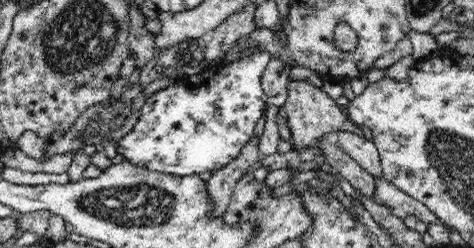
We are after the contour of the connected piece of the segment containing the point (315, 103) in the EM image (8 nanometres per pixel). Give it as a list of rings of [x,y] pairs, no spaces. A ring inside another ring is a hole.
[[[289,79],[289,91],[283,110],[287,115],[287,125],[291,134],[293,150],[302,151],[315,148],[323,139],[337,135],[339,131],[351,132],[352,122],[347,110],[341,108],[321,88],[315,88],[309,82]]]

